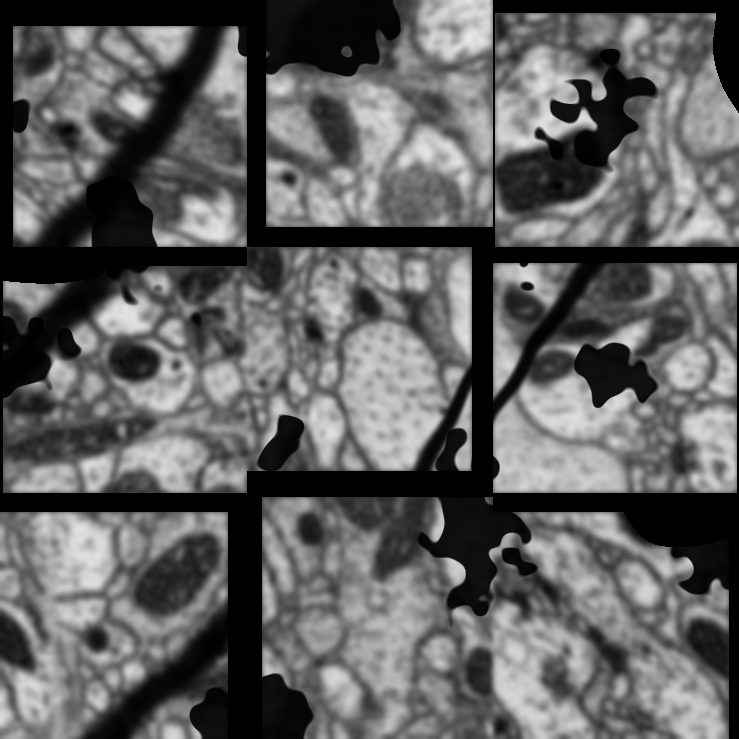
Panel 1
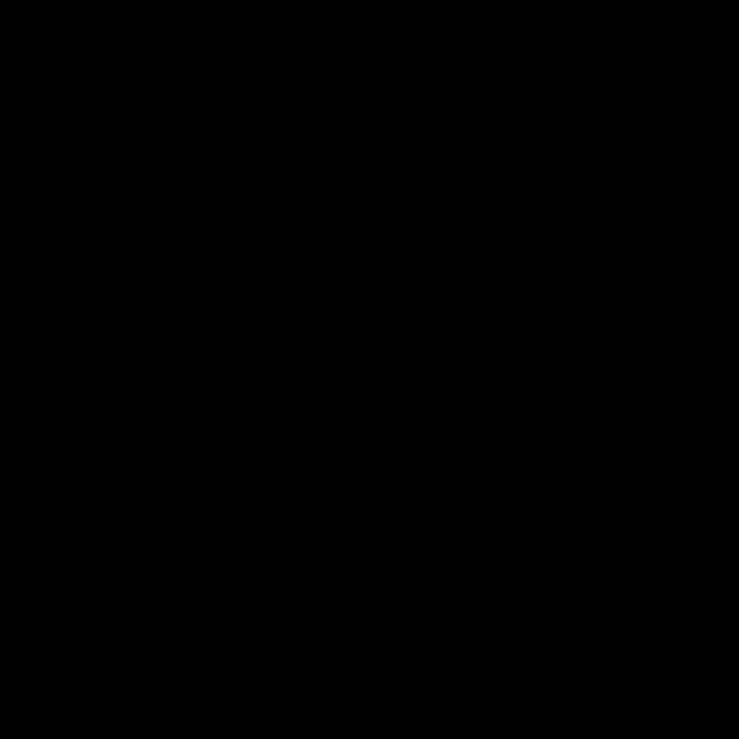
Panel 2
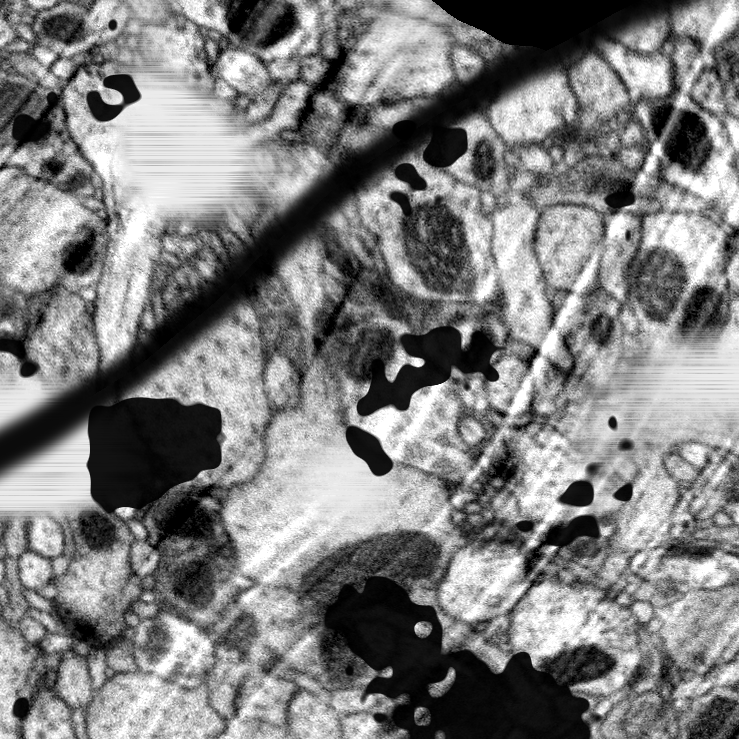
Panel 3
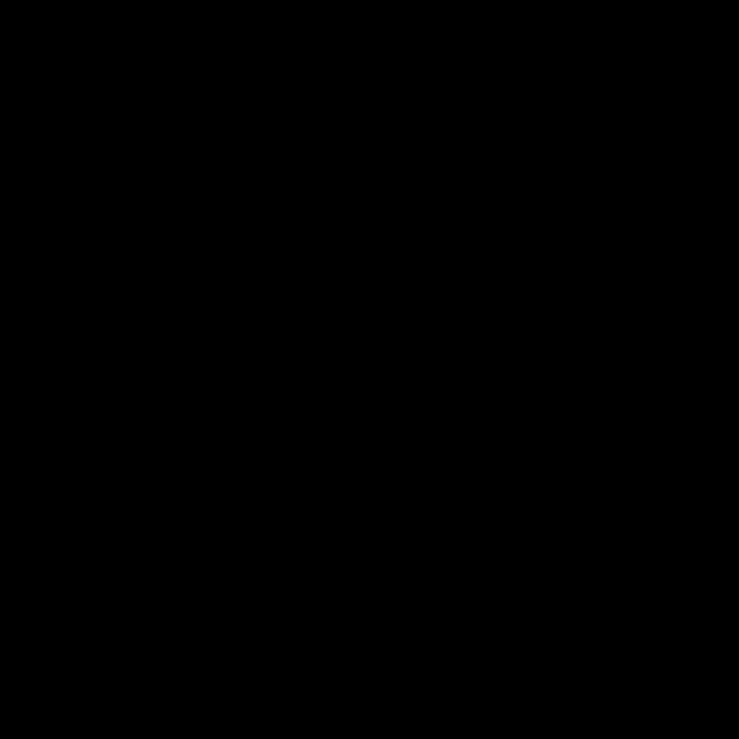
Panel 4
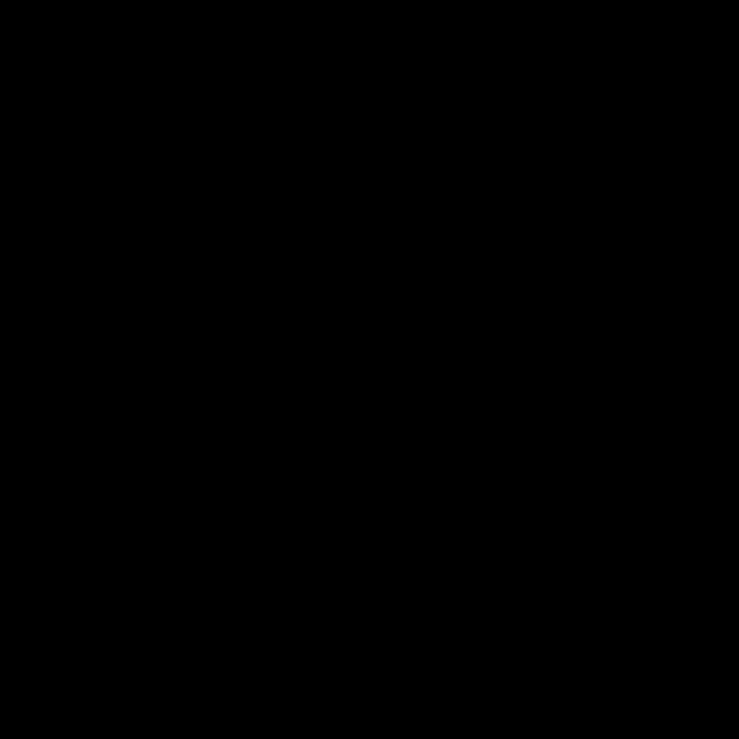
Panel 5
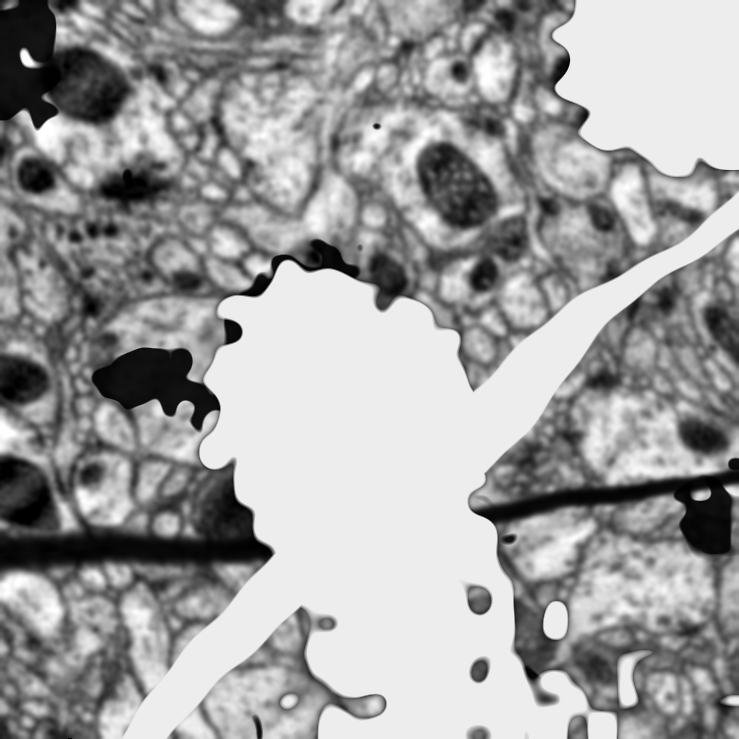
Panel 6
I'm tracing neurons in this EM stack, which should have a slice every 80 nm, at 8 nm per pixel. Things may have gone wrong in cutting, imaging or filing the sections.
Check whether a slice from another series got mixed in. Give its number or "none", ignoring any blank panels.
none

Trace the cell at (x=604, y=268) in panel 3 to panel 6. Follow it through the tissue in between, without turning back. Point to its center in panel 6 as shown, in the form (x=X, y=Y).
(x=629, y=194)

